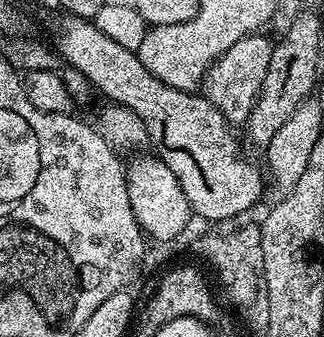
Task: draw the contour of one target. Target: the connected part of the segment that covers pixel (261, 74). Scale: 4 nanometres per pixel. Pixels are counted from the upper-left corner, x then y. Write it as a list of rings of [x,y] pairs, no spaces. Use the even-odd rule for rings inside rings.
[[[249,34],[243,36],[230,50],[217,56],[208,65],[202,81],[202,94],[215,108],[223,114],[233,126],[243,125],[248,119],[250,110],[262,90],[262,78],[266,78],[266,66],[270,66],[270,54],[273,41],[264,36]]]

